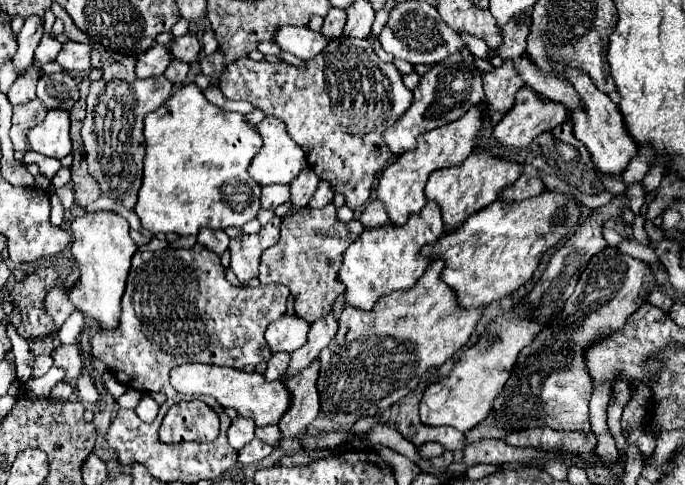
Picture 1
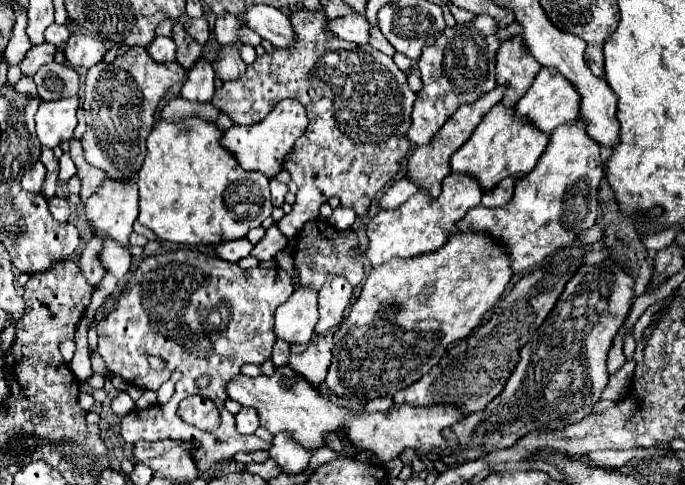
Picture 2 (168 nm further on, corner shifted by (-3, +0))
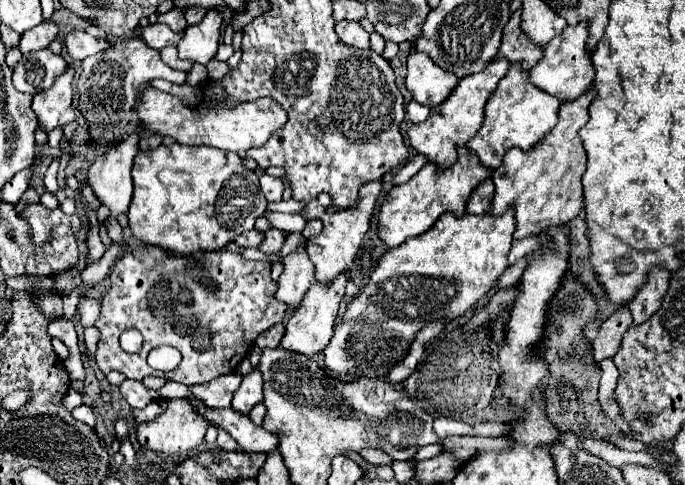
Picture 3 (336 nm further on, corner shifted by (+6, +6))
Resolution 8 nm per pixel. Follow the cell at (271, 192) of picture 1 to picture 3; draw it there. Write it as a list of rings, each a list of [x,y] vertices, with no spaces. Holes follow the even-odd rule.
[[[264,174],[264,176],[260,176],[260,188],[262,188],[262,192],[264,192],[268,202],[280,202],[282,200],[284,182],[280,178]]]

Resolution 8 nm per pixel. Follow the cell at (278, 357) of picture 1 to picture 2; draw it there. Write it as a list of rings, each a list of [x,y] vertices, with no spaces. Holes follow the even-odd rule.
[[[277,340],[277,342],[275,342],[275,346],[273,346],[273,356],[271,356],[275,368],[281,368],[281,366],[287,364],[287,360],[289,360],[289,348],[291,348],[291,346],[289,346],[285,340]]]

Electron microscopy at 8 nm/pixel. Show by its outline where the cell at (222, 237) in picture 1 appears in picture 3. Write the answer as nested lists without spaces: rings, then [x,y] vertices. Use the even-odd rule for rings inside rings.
[[[250,230],[250,232],[244,232],[236,238],[236,244],[240,244],[242,248],[258,248],[260,242],[264,240],[264,234],[260,230]]]

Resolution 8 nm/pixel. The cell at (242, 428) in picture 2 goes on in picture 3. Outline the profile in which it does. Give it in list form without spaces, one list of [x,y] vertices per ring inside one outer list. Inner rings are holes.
[[[254,368],[250,374],[242,376],[240,388],[234,392],[232,408],[238,412],[250,412],[258,402],[262,402],[262,374]]]

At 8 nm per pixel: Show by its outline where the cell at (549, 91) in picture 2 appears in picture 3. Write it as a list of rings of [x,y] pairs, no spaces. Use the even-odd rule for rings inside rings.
[[[588,22],[566,26],[564,32],[556,36],[552,44],[548,44],[548,48],[544,48],[544,58],[530,70],[532,84],[560,98],[562,102],[578,98],[592,84],[596,72],[592,66],[592,58],[586,50],[586,42],[588,42]]]

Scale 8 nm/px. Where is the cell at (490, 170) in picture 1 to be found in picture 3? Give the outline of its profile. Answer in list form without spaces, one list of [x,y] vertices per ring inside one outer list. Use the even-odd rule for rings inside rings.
[[[510,66],[508,74],[500,80],[486,104],[486,120],[482,128],[466,146],[478,154],[486,168],[500,168],[502,158],[510,148],[532,148],[544,138],[546,132],[550,132],[550,128],[554,128],[558,122],[558,108],[560,102],[556,102],[552,96],[546,96],[546,92],[540,92],[540,88],[528,80],[528,72],[524,72],[524,68]]]

